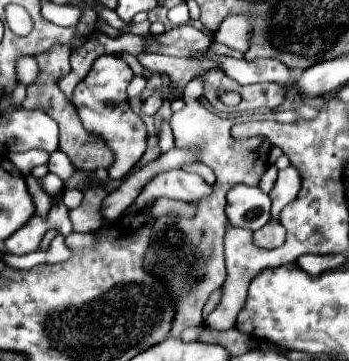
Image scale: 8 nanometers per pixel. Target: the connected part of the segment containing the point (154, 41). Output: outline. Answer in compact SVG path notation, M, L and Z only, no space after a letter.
M181 24L177 28L171 28L159 36L145 34L147 38L147 54L167 54L167 56L189 56L195 50L205 50L211 46L213 38L209 38L205 32L197 30L191 24Z

